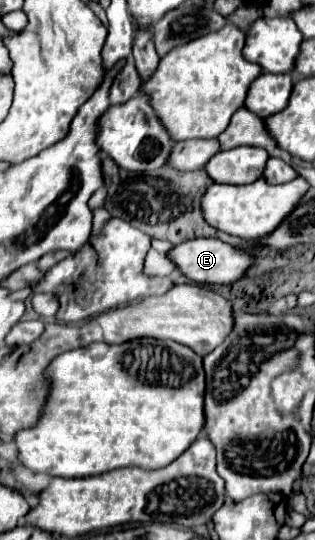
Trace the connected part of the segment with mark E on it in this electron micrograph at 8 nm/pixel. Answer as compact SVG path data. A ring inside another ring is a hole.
M194 238L194 240L182 242L168 256L176 262L176 266L180 268L182 274L186 274L188 278L192 278L200 284L232 284L232 282L238 282L240 278L246 276L248 268L254 266L254 262L256 262L250 252L236 248L236 246L230 246L230 244L216 240L216 238Z

